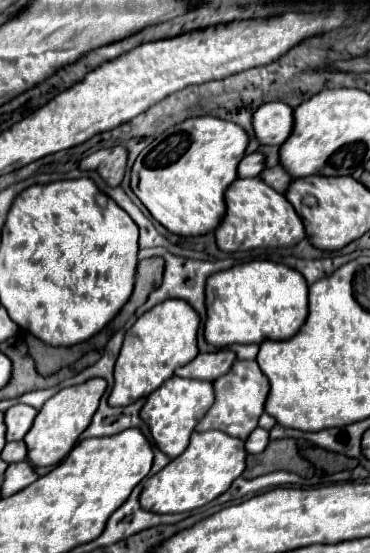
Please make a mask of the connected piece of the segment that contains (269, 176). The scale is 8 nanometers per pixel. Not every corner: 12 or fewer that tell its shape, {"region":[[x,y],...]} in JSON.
{"region":[[282,166],[262,170],[262,178],[274,190],[288,188],[292,176]]}

